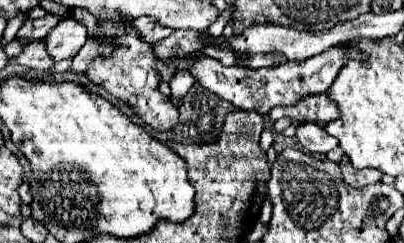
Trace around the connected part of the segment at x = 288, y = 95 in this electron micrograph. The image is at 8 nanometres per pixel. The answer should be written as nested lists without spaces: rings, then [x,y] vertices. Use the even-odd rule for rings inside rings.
[[[351,45],[333,47],[329,51],[315,55],[315,57],[309,57],[301,63],[287,61],[287,63],[267,67],[267,69],[245,69],[245,67],[235,67],[235,65],[223,67],[219,61],[205,57],[201,53],[193,53],[191,57],[193,57],[193,63],[189,67],[185,67],[185,71],[189,71],[197,83],[201,83],[211,93],[227,99],[237,109],[259,111],[263,117],[267,117],[269,109],[275,105],[291,105],[291,103],[299,101],[299,97],[307,97],[307,93],[327,91],[331,87],[331,83],[335,81],[335,77],[339,75],[339,71],[343,69],[343,65],[347,65],[349,59],[355,59],[355,61],[367,59],[367,55],[363,51],[359,51]]]

